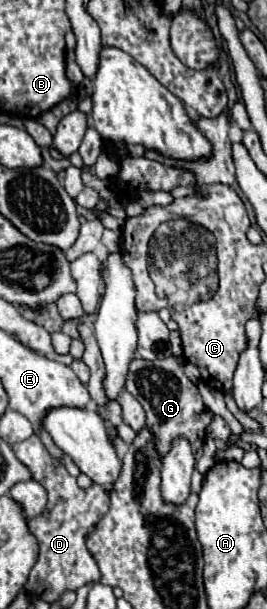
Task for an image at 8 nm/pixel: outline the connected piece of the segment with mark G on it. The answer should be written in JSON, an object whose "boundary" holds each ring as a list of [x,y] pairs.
{"boundary":[[[137,357],[129,367],[125,389],[143,405],[147,413],[147,429],[155,435],[159,455],[165,455],[171,449],[171,441],[175,437],[187,437],[193,445],[193,451],[199,449],[205,441],[205,429],[215,417],[203,405],[195,383],[189,381],[189,377],[183,373],[183,363],[185,361],[181,357],[167,357],[157,361],[145,361]]]}

